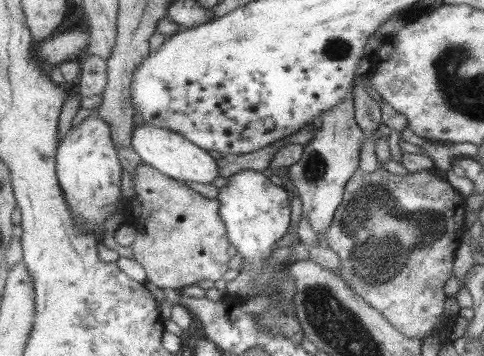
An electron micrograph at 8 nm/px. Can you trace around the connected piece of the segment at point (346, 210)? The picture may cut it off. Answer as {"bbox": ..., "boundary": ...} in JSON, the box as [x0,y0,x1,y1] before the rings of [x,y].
{"bbox":[324,168,467,339],"boundary":[[[377,168],[375,172],[363,172],[363,170],[357,170],[353,177],[347,182],[344,193],[343,193],[343,202],[340,202],[339,208],[336,210],[336,215],[334,216],[334,221],[331,223],[330,228],[328,229],[328,232],[324,235],[324,237],[328,240],[329,247],[331,250],[334,250],[341,259],[342,262],[342,278],[345,280],[345,282],[351,287],[351,290],[354,290],[355,294],[358,294],[367,304],[369,304],[373,309],[376,309],[383,317],[385,317],[403,336],[406,336],[407,338],[420,338],[423,339],[426,334],[430,334],[433,332],[442,332],[443,338],[446,336],[447,339],[449,338],[447,334],[451,330],[451,326],[453,325],[453,319],[441,319],[441,315],[444,314],[444,304],[445,304],[445,291],[443,290],[443,287],[445,286],[445,282],[449,280],[452,276],[452,270],[454,267],[454,260],[455,255],[457,252],[457,247],[460,245],[461,242],[463,242],[467,238],[467,226],[466,226],[466,215],[467,211],[465,210],[465,202],[466,197],[463,196],[459,191],[457,191],[451,183],[448,182],[448,178],[443,178],[441,176],[439,171],[436,170],[421,170],[419,172],[410,172],[408,174],[405,174],[405,176],[397,176],[397,174],[391,174],[391,172],[388,172],[387,170],[383,170],[383,168]]]}

